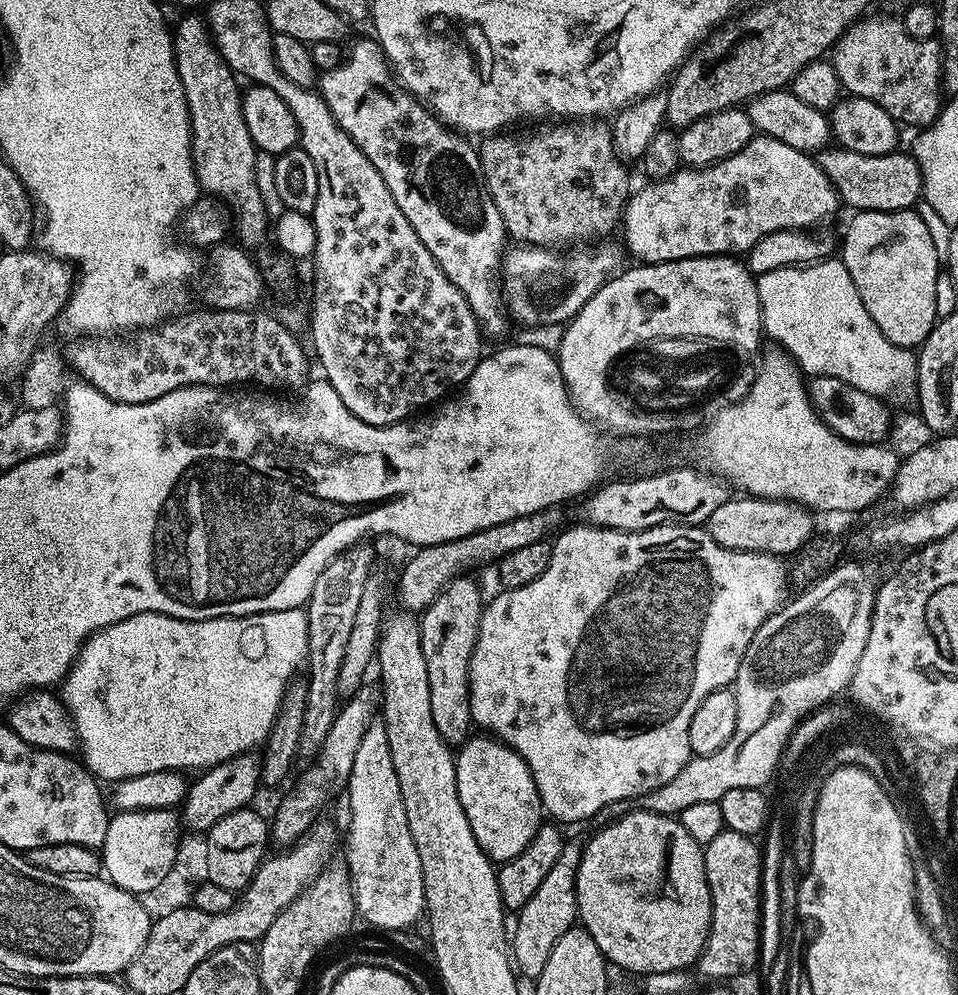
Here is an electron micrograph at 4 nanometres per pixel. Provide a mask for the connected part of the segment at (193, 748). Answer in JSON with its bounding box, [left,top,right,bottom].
[62,608,308,782]

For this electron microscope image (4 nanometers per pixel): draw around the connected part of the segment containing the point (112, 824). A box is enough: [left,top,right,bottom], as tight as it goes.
[102,808,182,892]

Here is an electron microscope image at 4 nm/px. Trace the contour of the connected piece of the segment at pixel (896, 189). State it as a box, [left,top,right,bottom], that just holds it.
[819,146,924,212]

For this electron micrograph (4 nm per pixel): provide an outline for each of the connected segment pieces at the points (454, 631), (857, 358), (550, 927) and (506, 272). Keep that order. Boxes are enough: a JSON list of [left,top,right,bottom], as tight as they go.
[[419,578,485,746],[756,258,917,401],[510,843,581,978],[502,242,621,328]]

